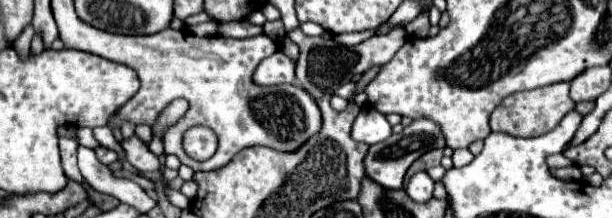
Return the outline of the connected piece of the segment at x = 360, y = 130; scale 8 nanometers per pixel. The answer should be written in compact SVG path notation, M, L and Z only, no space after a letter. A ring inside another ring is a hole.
M364 106L354 124L352 124L352 138L356 142L364 142L364 144L376 144L380 142L380 132L392 132L392 126L388 124L386 116L380 114L376 108Z

